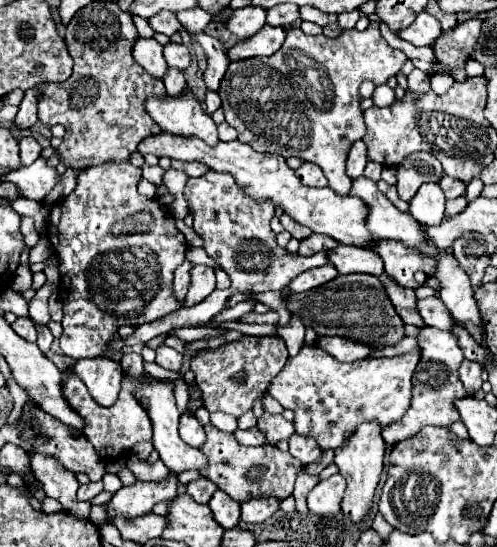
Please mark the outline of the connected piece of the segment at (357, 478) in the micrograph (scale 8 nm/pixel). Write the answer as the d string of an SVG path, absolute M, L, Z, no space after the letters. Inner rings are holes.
M377 422L359 424L355 428L353 436L349 436L349 440L345 440L345 444L335 450L335 464L339 466L339 474L347 480L341 510L353 522L363 520L363 516L371 508L373 492L375 492L375 486L377 486L381 470L383 470L383 452L385 452L385 442L381 438L381 426Z

